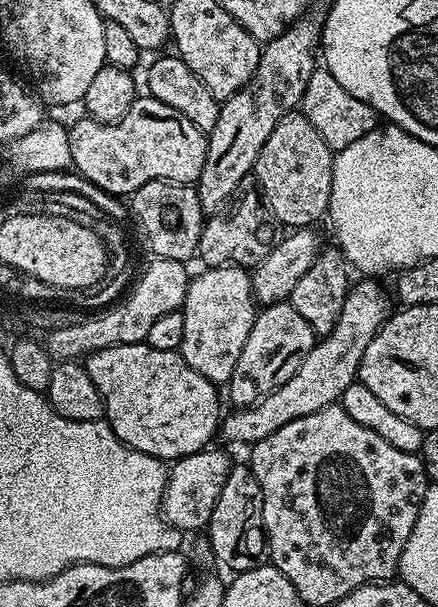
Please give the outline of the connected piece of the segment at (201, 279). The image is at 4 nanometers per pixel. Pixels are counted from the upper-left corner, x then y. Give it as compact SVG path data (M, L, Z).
M215 265L201 271L203 273L195 272L191 276L188 295L180 310L184 315L184 339L180 352L192 371L200 371L204 379L222 387L232 379L232 371L236 371L240 351L244 351L248 331L252 331L256 302L250 273L243 266Z

